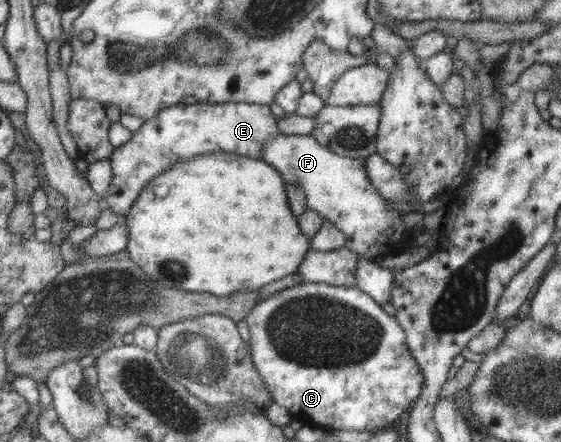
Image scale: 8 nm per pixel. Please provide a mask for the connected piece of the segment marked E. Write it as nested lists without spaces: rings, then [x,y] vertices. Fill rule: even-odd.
[[[232,100],[220,104],[180,102],[168,106],[156,116],[143,121],[128,141],[112,150],[109,158],[112,180],[101,204],[117,216],[125,215],[144,184],[176,163],[216,152],[259,159],[263,142],[276,137],[278,133],[280,130],[276,128],[276,118],[268,105]]]

